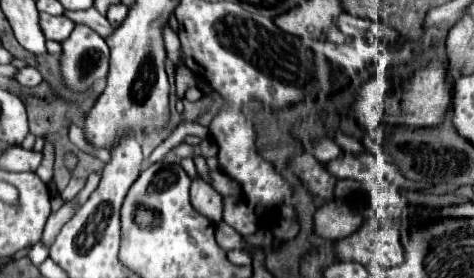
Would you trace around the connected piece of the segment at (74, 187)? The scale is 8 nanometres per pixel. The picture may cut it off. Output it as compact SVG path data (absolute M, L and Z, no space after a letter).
M71 179L71 183L67 185L67 189L61 193L61 199L63 199L63 201L73 199L73 197L83 189L83 185L85 185L85 179Z

